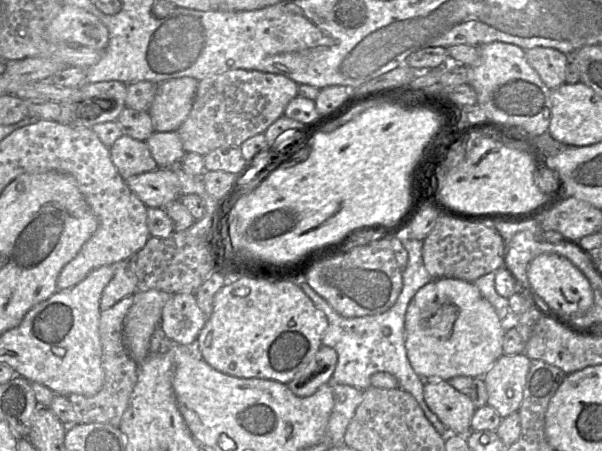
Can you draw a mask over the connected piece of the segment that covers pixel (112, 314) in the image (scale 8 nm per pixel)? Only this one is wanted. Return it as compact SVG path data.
M128 296L111 308L100 312L99 337L102 348L101 364L104 371L104 383L101 390L94 396L86 397L79 394L68 396L75 412L75 424L102 423L117 428L120 426L138 379L138 365L130 357L123 339L123 322L133 303L134 296Z

